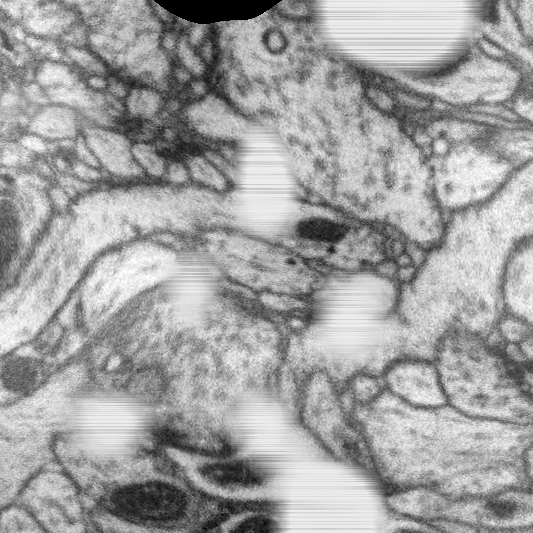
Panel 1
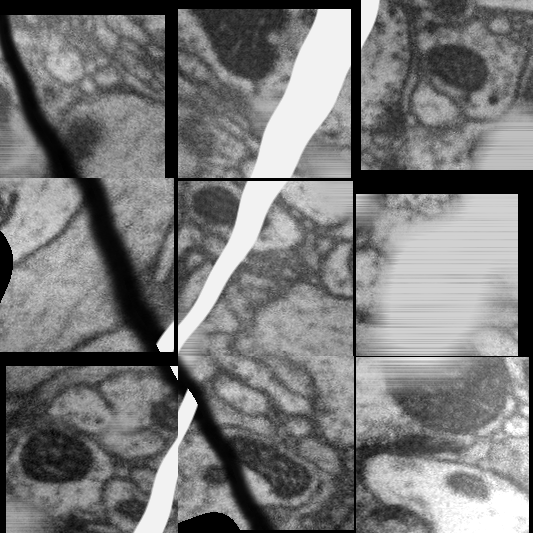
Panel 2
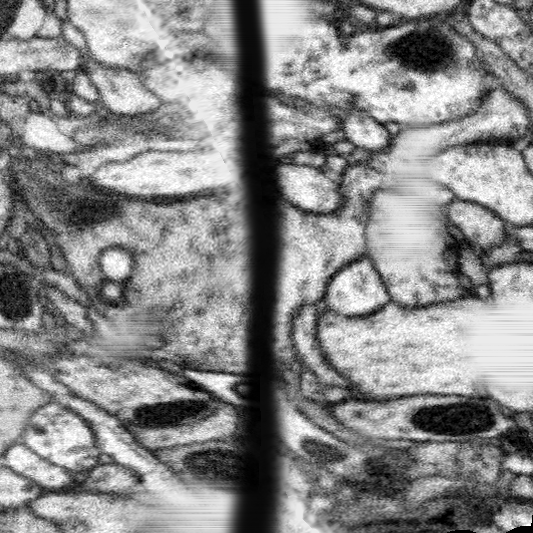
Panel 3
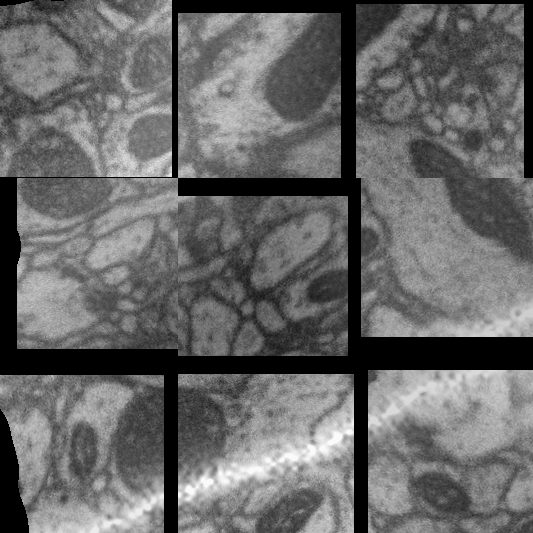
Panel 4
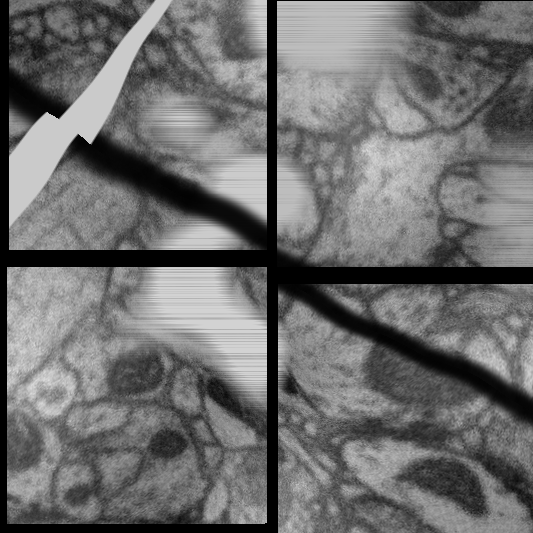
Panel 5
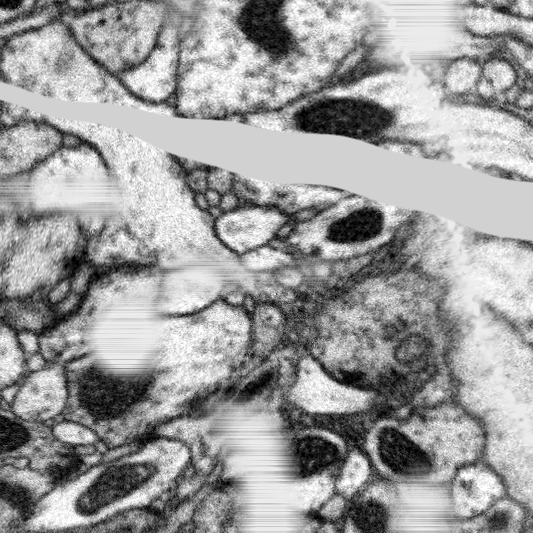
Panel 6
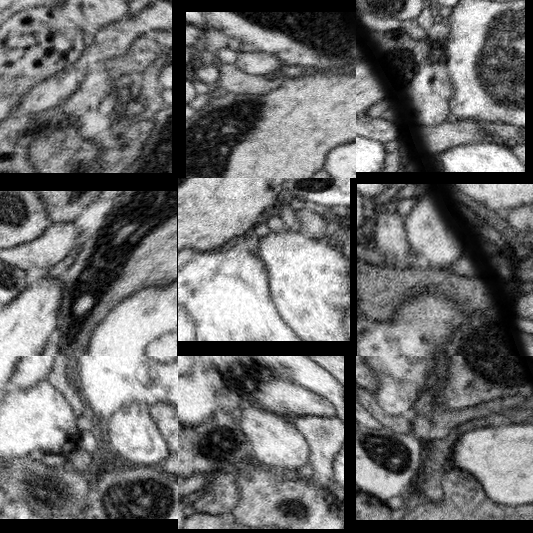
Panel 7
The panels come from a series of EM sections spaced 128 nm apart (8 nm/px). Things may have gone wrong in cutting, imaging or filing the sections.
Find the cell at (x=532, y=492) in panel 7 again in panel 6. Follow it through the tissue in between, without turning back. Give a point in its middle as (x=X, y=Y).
(x=134, y=480)

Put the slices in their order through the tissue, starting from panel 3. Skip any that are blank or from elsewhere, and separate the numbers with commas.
3, 1, 6, 5, 2, 4, 7

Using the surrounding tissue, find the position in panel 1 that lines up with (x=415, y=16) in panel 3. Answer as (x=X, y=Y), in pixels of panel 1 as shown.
(x=465, y=105)

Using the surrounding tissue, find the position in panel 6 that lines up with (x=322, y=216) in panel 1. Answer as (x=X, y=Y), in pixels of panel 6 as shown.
(x=312, y=98)

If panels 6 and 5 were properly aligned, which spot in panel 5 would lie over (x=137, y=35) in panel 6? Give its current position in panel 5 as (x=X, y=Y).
(x=435, y=79)

